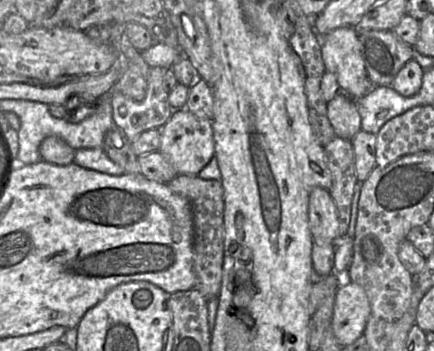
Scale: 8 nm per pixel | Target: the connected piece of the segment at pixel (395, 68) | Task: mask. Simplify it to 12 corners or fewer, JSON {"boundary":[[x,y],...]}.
{"boundary":[[393,30],[360,33],[368,77],[391,86],[414,47]]}

